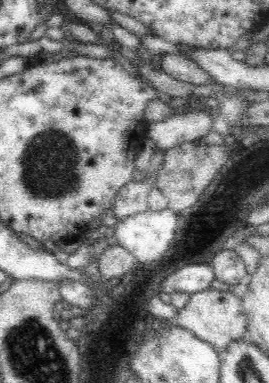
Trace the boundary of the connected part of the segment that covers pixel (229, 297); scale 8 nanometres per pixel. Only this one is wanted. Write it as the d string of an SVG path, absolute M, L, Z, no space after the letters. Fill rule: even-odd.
M210 288L190 294L186 306L177 312L178 327L194 334L199 340L213 346L219 353L228 348L228 344L240 341L247 328L247 316L240 296L230 291L218 291Z

